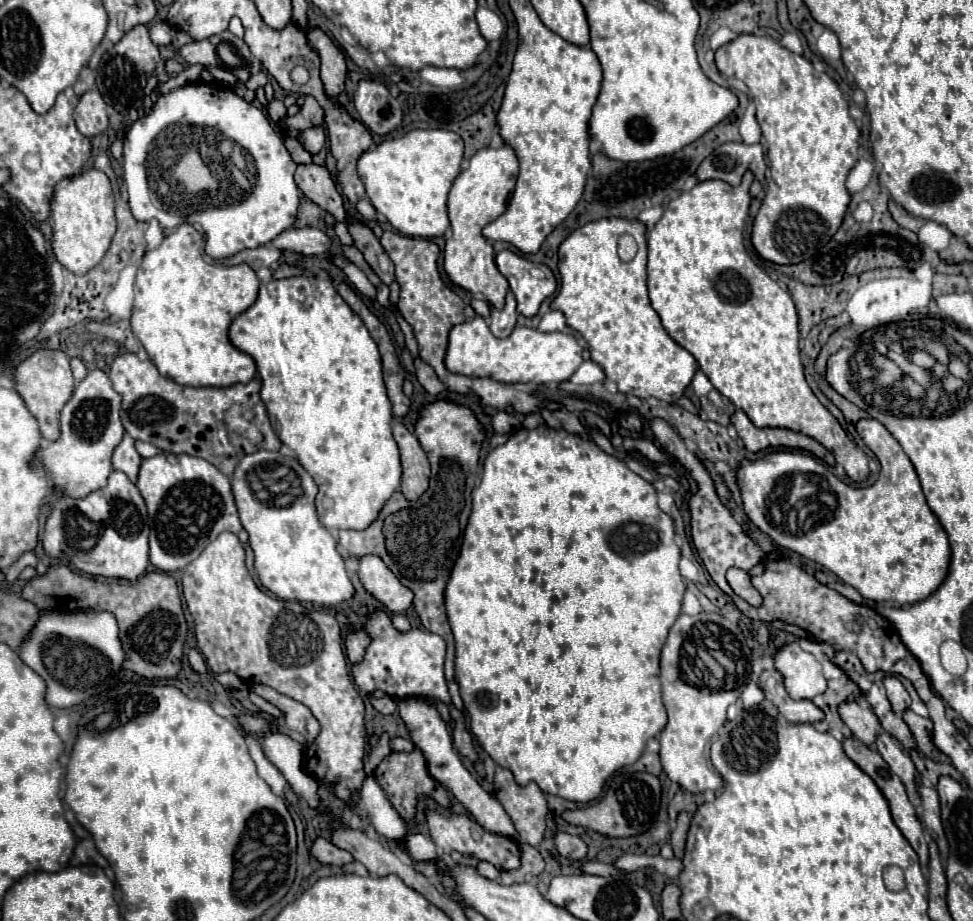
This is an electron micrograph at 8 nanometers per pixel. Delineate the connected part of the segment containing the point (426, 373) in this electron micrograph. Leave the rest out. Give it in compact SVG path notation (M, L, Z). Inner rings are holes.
M414 358L414 368L416 368L416 378L418 382L430 392L430 394L440 394L444 390L444 384L436 378L436 372L422 360L422 358Z

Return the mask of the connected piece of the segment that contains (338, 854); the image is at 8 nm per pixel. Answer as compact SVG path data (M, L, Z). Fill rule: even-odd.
M316 838L314 844L312 844L312 848L310 848L310 852L312 852L312 856L314 856L318 862L322 862L322 864L342 866L342 864L354 860L350 852L336 848L336 846L334 846L330 840L326 840L326 838Z

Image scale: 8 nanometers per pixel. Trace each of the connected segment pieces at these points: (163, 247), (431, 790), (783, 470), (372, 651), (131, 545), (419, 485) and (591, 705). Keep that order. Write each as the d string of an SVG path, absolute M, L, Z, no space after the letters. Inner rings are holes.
M180 224L178 230L168 234L158 248L148 250L144 254L134 282L136 298L132 310L132 332L144 344L158 372L162 372L162 376L172 378L182 386L228 388L234 384L246 384L256 374L256 362L248 354L240 352L230 344L228 326L238 314L242 314L256 302L260 280L248 264L238 266L206 264L200 254L200 246L202 236L196 232L196 228Z
M412 750L412 752L392 752L390 756L386 756L378 768L374 770L374 778L378 780L378 784L382 786L382 790L386 792L388 800L392 802L392 806L398 810L398 814L410 822L410 818L416 816L416 802L420 796L426 796L426 798L432 798L434 802L438 802L440 806L444 808L450 808L450 800L448 800L448 792L438 784L434 782L430 776L428 776L428 770L426 770L426 760L422 756L420 750Z
M874 418L860 420L856 424L856 430L881 465L880 478L872 486L857 488L840 482L828 466L810 454L770 452L764 458L742 460L742 464L738 464L736 480L742 494L744 512L750 522L766 532L776 544L828 568L840 580L854 586L864 598L874 602L892 600L898 604L920 602L930 596L946 578L950 562L946 532L928 508L914 466L894 436ZM796 484L824 484L824 488L818 494L800 498L796 504Z
M382 610L368 612L362 628L372 638L362 662L352 664L354 682L362 692L368 694L372 690L382 690L384 694L398 698L422 696L422 698L438 698L446 704L450 702L448 686L444 680L446 644L438 634L414 628L408 632L400 632L394 628L388 612Z
M112 472L106 488L90 492L82 500L58 498L46 520L44 550L54 558L68 558L78 570L92 576L138 580L149 562L148 516L138 488L122 474Z
M400 422L392 424L394 440L400 448L400 462L402 462L402 494L406 500L416 500L428 488L430 478L430 464L428 458L418 444L416 436L408 432Z
M540 426L540 428L534 428L534 430L518 430L514 434L510 434L508 442L502 444L502 446L496 446L484 460L482 464L482 478L480 478L480 484L474 488L472 492L472 512L470 512L470 518L468 518L468 526L464 530L464 538L462 538L462 548L460 548L460 556L456 558L454 562L454 568L450 572L450 580L446 584L446 592L444 592L444 598L446 598L446 612L448 612L448 622L450 622L450 628L452 628L452 634L454 634L454 642L456 642L456 660L454 660L454 666L456 666L456 680L458 680L458 686L460 686L460 696L462 696L462 702L464 702L464 708L468 710L470 714L470 732L476 736L478 744L488 752L488 756L502 768L510 770L514 774L514 780L516 784L520 786L526 786L528 782L536 782L540 786L540 790L544 794L554 794L554 796L560 796L560 798L566 798L566 800L572 800L572 802L590 802L594 798L598 798L602 794L602 786L606 782L606 778L626 766L626 764L632 764L640 758L644 746L646 746L646 740L652 738L652 736L658 736L660 730L666 726L666 710L664 710L664 704L662 704L662 698L660 698L660 670L658 670L658 658L660 658L660 650L666 642L666 636L668 636L668 630L672 628L674 620L678 618L680 614L680 604L682 604L682 596L684 596L684 582L682 582L682 576L678 572L678 562L680 562L680 548L676 546L674 542L674 526L672 526L672 518L668 514L664 514L658 504L656 504L656 490L652 484L648 484L644 478L640 478L638 474L634 474L622 460L606 454L604 450L600 450L592 440L582 440L580 436L574 436L574 434L566 434L564 430L552 430L548 426Z

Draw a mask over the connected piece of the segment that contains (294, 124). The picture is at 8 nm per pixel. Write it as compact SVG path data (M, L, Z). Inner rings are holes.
M308 96L304 106L302 106L302 112L296 114L296 116L286 118L284 128L288 130L290 136L296 136L300 130L322 126L322 124L324 124L324 112L322 112L322 108L320 108L320 104L314 98Z

